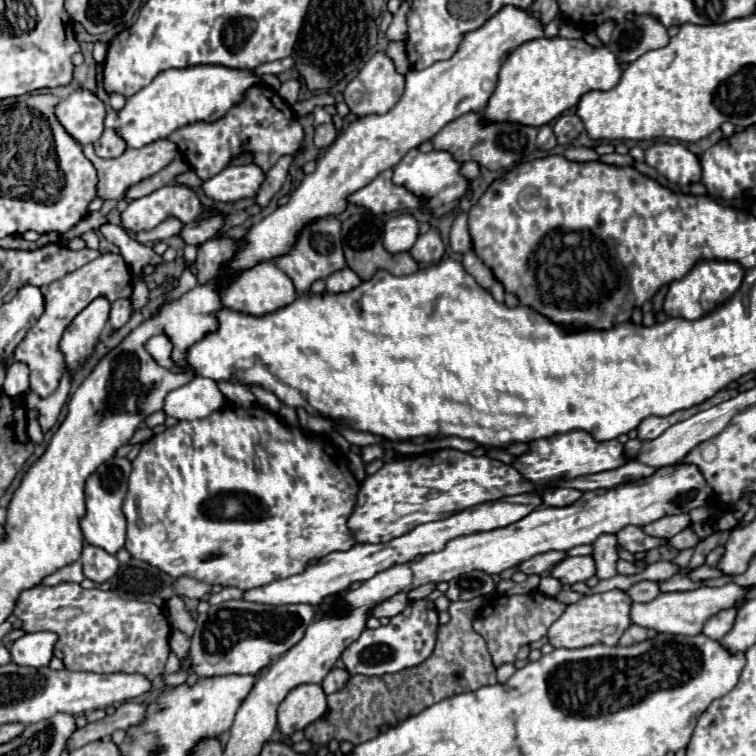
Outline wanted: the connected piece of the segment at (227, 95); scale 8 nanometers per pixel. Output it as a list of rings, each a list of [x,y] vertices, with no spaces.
[[[195,65],[187,69],[167,69],[159,73],[145,89],[131,95],[121,111],[107,107],[105,127],[113,127],[127,141],[129,147],[143,147],[157,139],[165,139],[169,133],[195,121],[219,121],[227,115],[231,105],[243,101],[247,89],[261,79],[253,71],[231,69],[225,65]]]

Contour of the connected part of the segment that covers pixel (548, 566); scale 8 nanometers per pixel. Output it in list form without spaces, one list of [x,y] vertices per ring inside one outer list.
[[[547,551],[547,553],[535,555],[535,557],[531,557],[529,561],[521,563],[519,569],[521,569],[523,573],[527,573],[527,575],[531,575],[531,573],[545,575],[545,573],[549,573],[559,561],[563,561],[565,557],[567,557],[565,551]]]

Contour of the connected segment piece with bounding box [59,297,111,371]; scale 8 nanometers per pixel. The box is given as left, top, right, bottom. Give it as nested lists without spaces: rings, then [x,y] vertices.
[[[99,297],[69,323],[59,341],[59,351],[63,353],[67,371],[81,369],[95,353],[95,345],[99,343],[99,337],[107,327],[109,311],[111,303]]]

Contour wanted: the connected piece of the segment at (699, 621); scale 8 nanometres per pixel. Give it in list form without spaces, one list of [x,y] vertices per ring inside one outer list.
[[[727,583],[723,587],[699,587],[693,591],[677,591],[677,593],[661,593],[655,597],[655,601],[649,603],[633,603],[631,605],[631,623],[655,629],[657,633],[669,633],[669,635],[699,635],[705,621],[713,615],[717,615],[721,609],[729,609],[735,605],[737,599],[743,597],[747,589],[737,587],[735,583]]]

